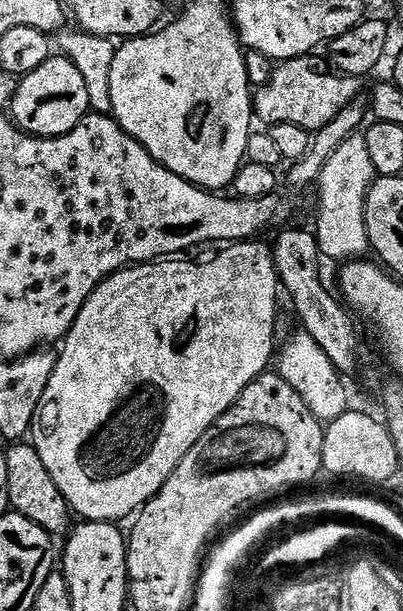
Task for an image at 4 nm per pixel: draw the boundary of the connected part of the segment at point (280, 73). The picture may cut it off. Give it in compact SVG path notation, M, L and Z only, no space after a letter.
M317 54L303 55L294 58L291 61L280 63L273 71L271 80L262 87L258 87L253 96L253 112L256 119L265 123L265 126L272 127L277 124L295 124L298 127L305 128L308 133L313 134L329 124L330 120L336 118L341 108L352 101L353 93L343 88L344 79L336 73L325 72L327 69L326 59L317 57Z

